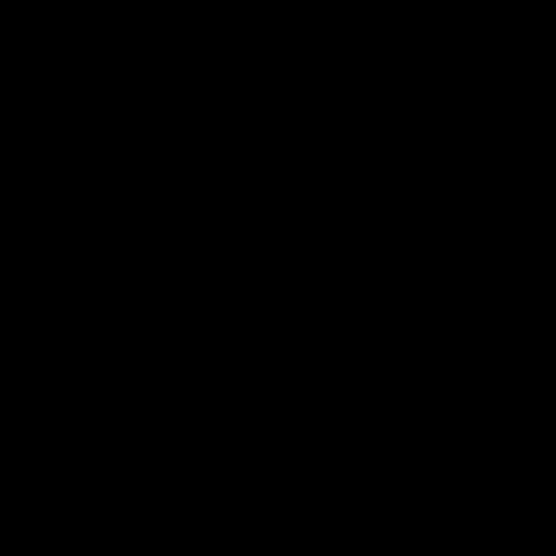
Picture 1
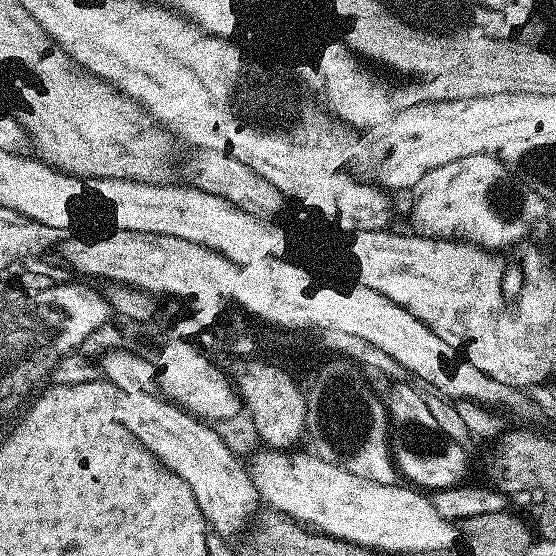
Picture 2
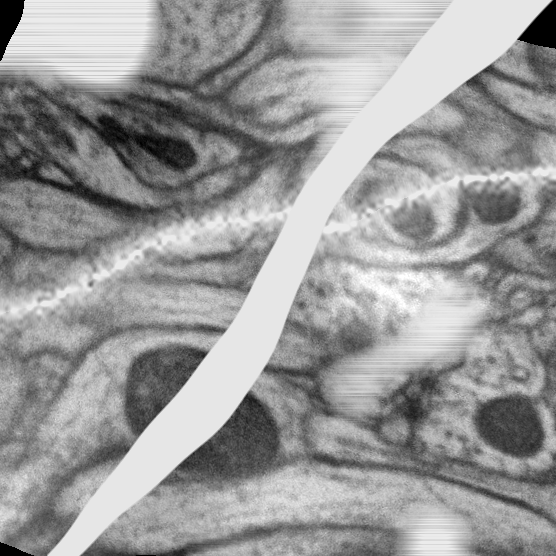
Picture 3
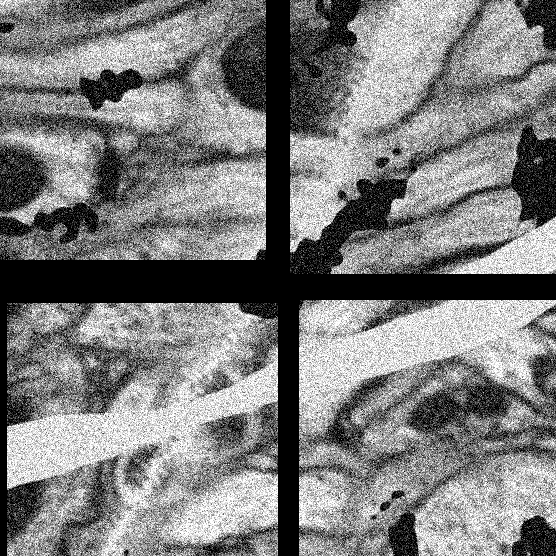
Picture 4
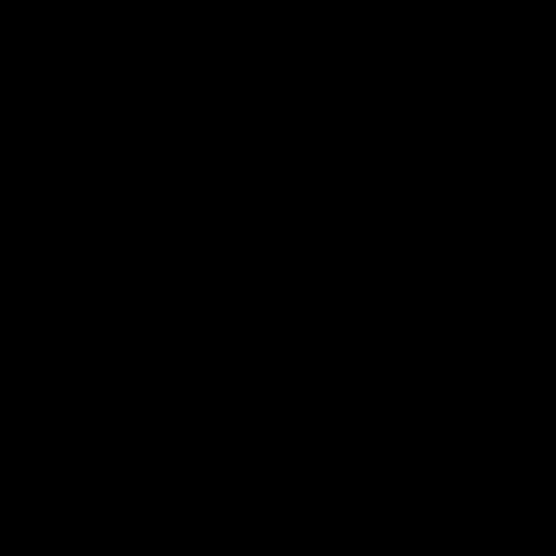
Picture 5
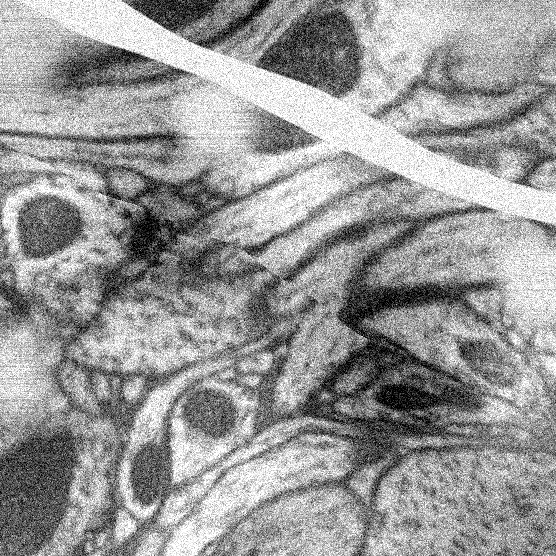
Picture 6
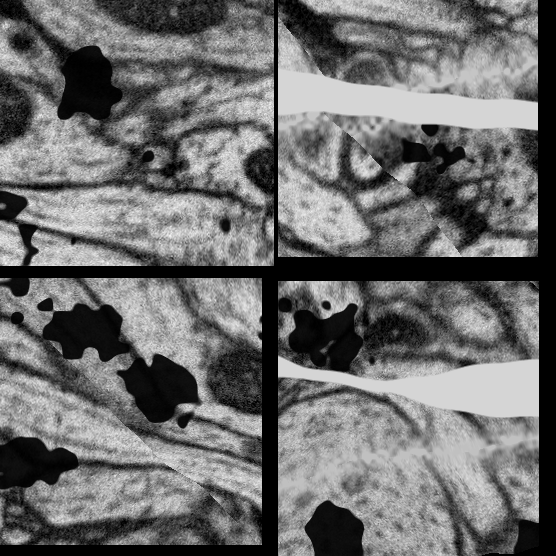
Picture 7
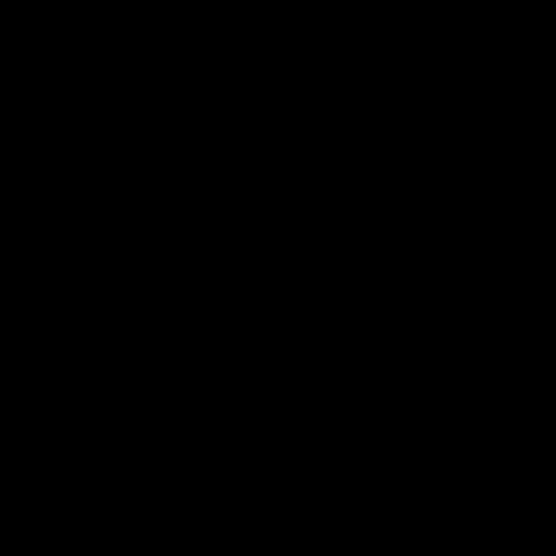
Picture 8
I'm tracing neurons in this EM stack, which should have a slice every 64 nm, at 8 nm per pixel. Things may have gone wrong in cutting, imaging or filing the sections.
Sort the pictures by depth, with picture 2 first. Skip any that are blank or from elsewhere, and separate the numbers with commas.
2, 7, 4, 6, 3

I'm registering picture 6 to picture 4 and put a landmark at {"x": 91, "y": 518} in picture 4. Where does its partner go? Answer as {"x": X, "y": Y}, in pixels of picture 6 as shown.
{"x": 102, "y": 523}

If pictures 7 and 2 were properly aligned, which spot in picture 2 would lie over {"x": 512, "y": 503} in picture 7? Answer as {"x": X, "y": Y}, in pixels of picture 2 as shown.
{"x": 251, "y": 482}

